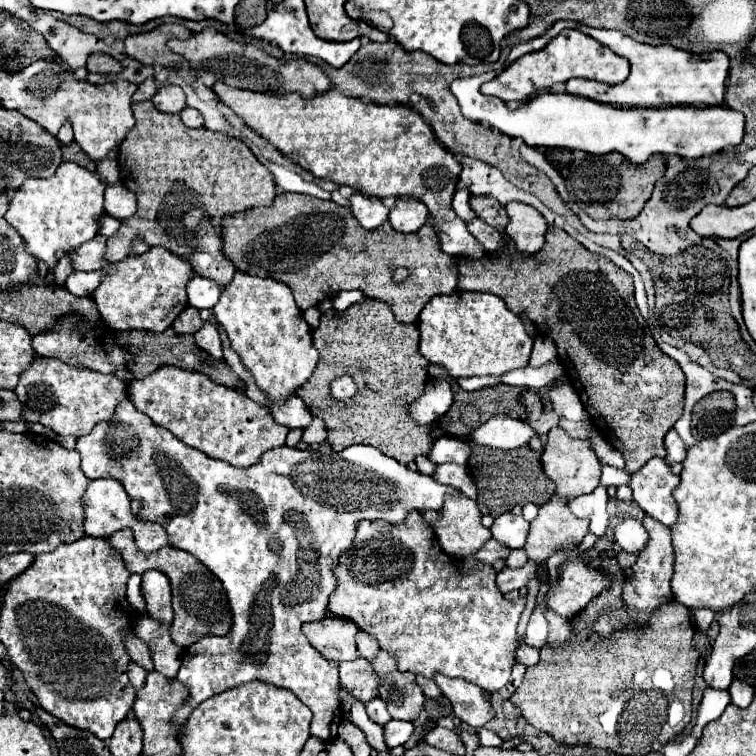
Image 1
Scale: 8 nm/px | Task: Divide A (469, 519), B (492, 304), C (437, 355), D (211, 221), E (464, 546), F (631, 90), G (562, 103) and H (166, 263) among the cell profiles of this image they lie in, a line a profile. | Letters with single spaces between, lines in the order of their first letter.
A E
B C
D
F
G
H

